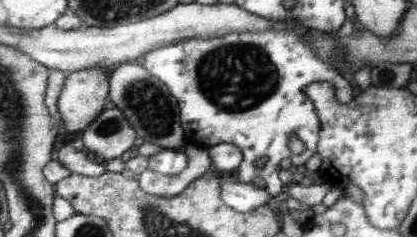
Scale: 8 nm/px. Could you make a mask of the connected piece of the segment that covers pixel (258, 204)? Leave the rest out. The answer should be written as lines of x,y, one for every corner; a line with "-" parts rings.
236,181
220,184
224,203
238,213
248,213
254,209
262,208
272,197
271,194
264,191
264,188
254,187
254,184
236,183

